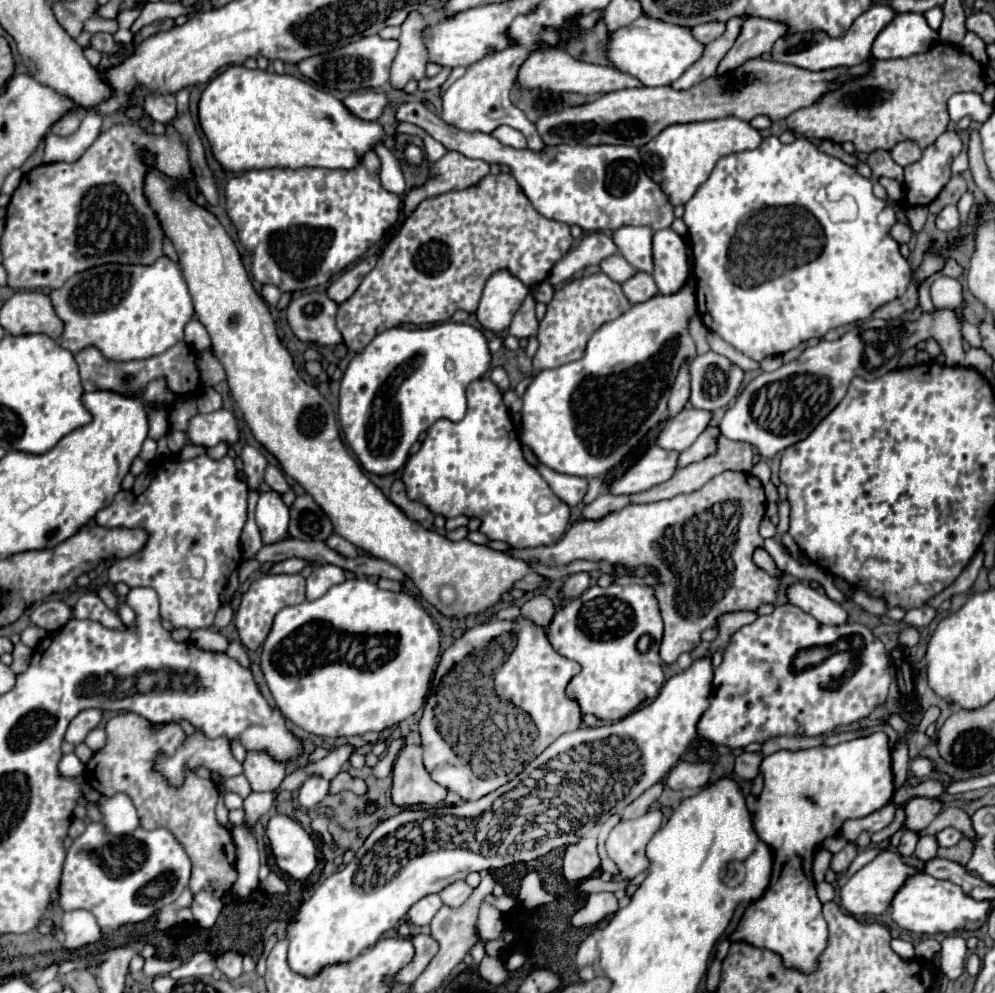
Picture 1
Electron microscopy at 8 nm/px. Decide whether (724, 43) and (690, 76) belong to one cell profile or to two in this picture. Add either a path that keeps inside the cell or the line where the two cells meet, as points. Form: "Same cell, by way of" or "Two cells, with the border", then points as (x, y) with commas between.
Same cell, by way of (706, 58)

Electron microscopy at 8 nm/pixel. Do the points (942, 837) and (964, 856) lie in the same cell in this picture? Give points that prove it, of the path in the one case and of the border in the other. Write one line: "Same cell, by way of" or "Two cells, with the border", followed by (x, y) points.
Two cells, with the border (939, 847), (955, 846), (956, 844), (958, 844), (960, 840), (962, 840), (963, 837)

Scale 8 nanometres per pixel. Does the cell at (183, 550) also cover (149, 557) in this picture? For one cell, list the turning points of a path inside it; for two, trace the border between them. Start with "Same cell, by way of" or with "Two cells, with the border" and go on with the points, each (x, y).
Same cell, by way of (172, 557)

